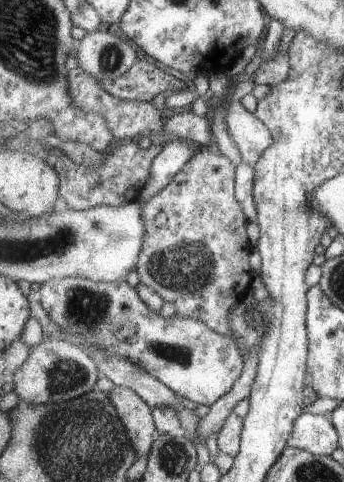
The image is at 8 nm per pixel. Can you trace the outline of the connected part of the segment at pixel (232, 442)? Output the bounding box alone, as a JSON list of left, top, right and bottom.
[218,399,251,458]

